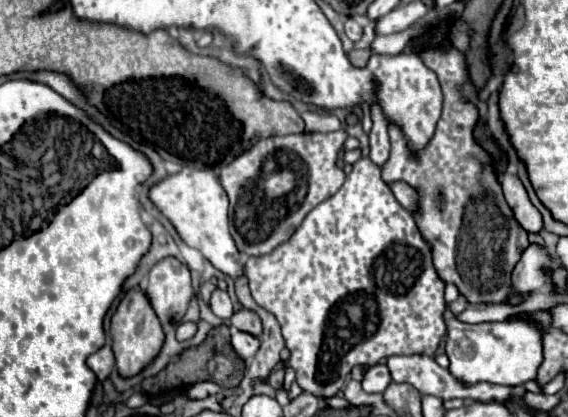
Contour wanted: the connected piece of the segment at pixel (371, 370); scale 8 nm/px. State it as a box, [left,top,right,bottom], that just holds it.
[361,364,391,392]

